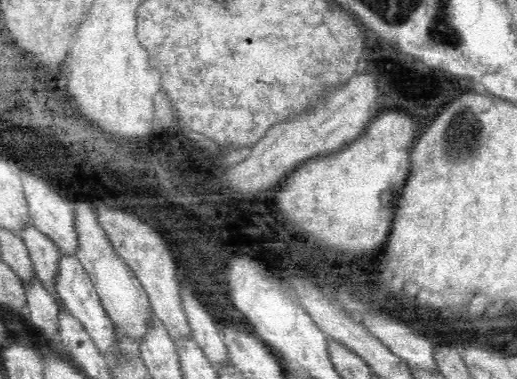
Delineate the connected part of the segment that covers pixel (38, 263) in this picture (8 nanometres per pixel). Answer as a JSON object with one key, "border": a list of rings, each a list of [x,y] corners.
{"border":[[[30,225],[21,238],[27,245],[35,272],[41,286],[54,298],[60,312],[68,312],[67,305],[63,303],[58,293],[59,264],[61,254],[57,245],[47,238],[34,225]]]}

